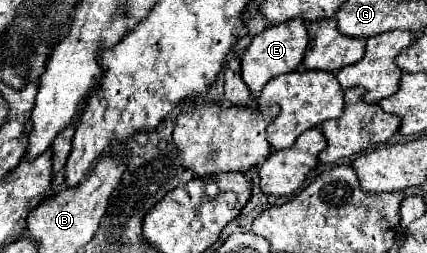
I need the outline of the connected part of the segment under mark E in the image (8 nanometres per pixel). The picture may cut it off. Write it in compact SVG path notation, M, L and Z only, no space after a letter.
M292 19L292 21L268 27L266 31L262 31L260 35L256 35L252 39L252 43L248 45L248 49L242 55L242 79L244 79L244 83L248 85L248 89L254 95L258 95L272 77L298 69L298 65L304 59L306 47L308 47L308 31L306 31L304 19Z

